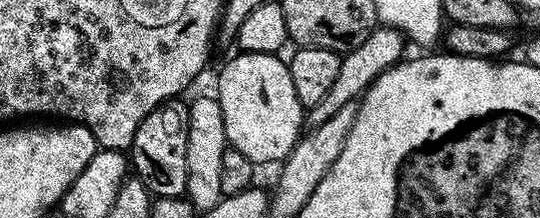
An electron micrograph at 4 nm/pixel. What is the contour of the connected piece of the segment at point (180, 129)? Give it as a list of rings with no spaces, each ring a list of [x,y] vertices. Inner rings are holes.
[[[177,97],[160,103],[138,125],[138,133],[134,133],[134,141],[130,148],[130,167],[135,178],[142,182],[152,192],[153,196],[178,197],[186,192],[186,137],[188,136],[188,109],[189,104],[183,103],[183,98]]]

